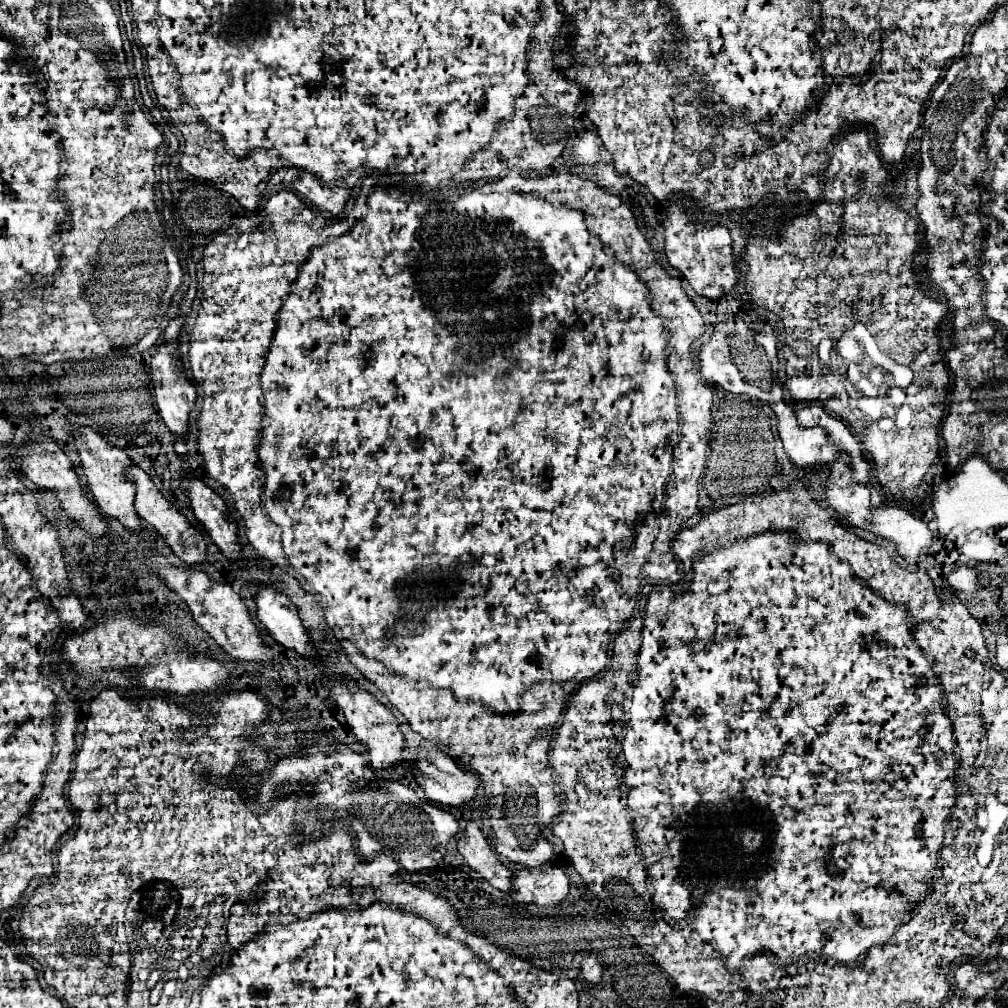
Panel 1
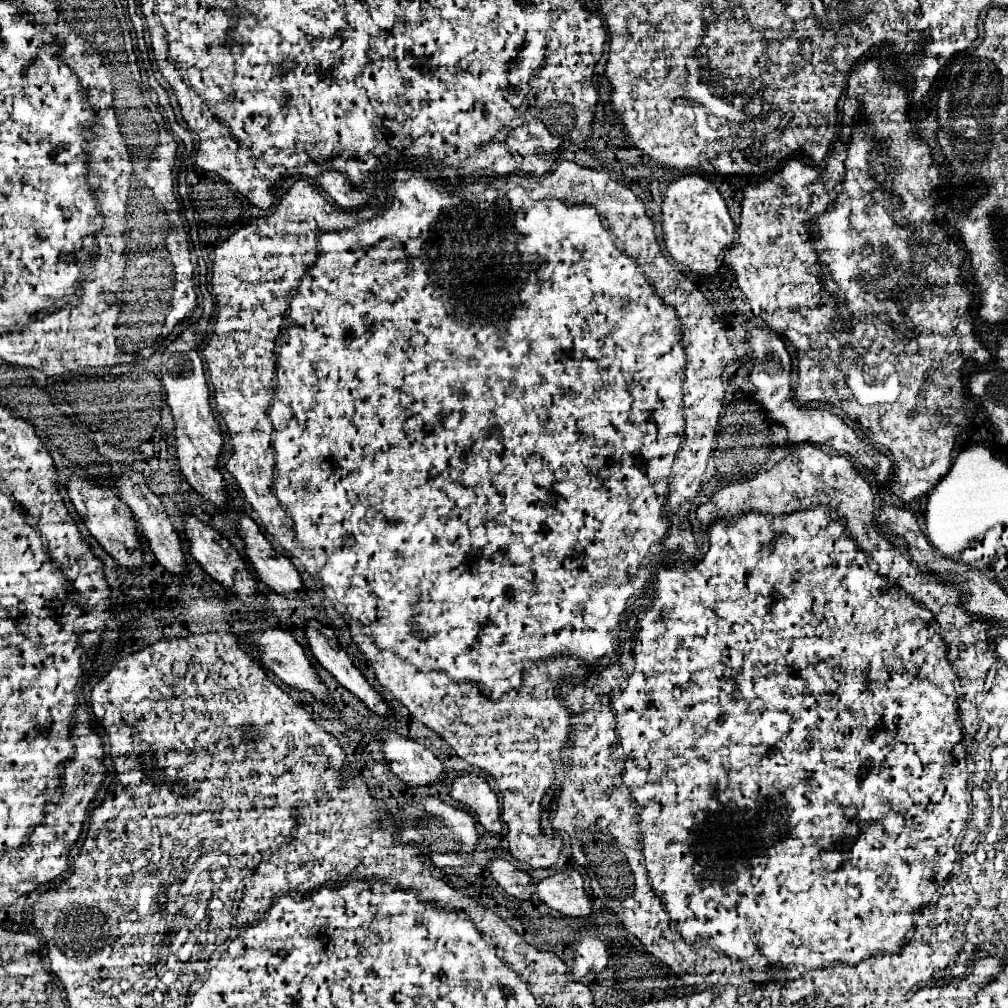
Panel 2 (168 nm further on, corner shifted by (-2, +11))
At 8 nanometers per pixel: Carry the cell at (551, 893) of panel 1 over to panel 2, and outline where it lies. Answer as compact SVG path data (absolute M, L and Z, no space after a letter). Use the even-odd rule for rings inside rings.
M577 870L557 872L557 874L541 880L535 888L537 888L537 896L551 910L583 920L585 930L589 930L593 926L593 920L591 920L593 906L591 906L589 898L585 896L583 878Z

